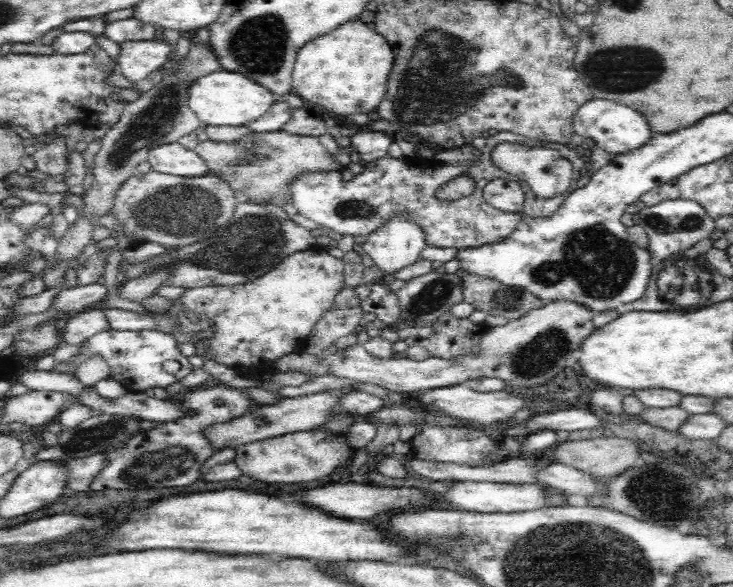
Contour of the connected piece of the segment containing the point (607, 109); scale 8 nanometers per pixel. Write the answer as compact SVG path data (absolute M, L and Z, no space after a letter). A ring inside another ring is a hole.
M593 99L586 102L575 115L572 128L583 138L594 140L594 144L602 150L618 155L640 150L642 146L646 146L652 140L652 136L656 133L652 131L645 115L638 110L603 99Z

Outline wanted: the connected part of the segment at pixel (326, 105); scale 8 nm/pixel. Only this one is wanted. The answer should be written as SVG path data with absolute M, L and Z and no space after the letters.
M358 19L344 22L328 34L312 38L297 51L291 93L311 108L326 110L332 115L372 115L387 89L392 63L392 49L372 25Z

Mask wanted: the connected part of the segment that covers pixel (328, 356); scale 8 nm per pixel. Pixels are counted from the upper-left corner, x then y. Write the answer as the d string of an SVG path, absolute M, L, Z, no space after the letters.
M554 299L545 304L546 306L529 310L522 318L488 330L488 334L484 334L480 340L478 356L470 354L462 360L450 362L432 356L422 361L402 355L385 359L371 355L364 345L356 343L348 348L338 348L330 343L316 355L316 362L324 366L330 376L366 384L370 382L388 389L392 394L439 389L484 377L498 377L514 390L524 391L520 386L530 388L554 378L564 368L570 354L577 355L582 338L586 338L595 329L592 322L593 310L586 303L572 299Z

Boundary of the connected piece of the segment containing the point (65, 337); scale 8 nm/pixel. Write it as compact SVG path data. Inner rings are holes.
M91 307L78 313L71 314L66 326L62 328L62 340L65 344L73 345L86 342L95 334L112 330L108 313L102 307Z

